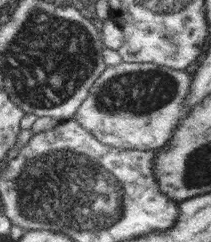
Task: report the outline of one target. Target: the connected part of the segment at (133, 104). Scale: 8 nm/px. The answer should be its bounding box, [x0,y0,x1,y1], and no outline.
[70,61,192,151]

